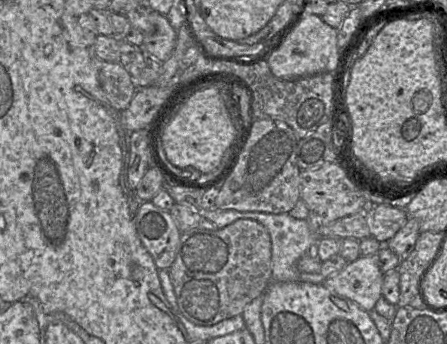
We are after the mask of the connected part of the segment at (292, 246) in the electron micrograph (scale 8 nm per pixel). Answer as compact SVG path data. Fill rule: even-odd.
M204 210L200 212L202 217L213 222L218 228L223 228L238 219L250 219L261 223L271 237L272 282L324 283L325 277L321 273L301 272L298 269L299 259L310 253L310 248L317 244L317 236L311 233L307 219L297 219L289 213L271 214L236 210Z

